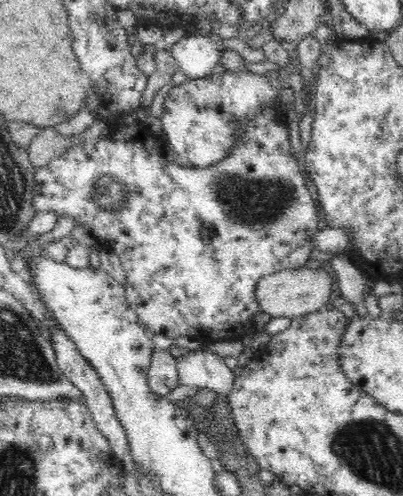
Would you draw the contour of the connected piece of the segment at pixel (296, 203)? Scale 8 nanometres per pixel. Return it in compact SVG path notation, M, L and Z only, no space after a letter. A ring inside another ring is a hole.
M279 103L261 109L255 119L247 119L247 122L242 124L242 129L236 132L238 145L232 147L232 153L220 163L215 163L215 166L203 170L190 165L182 168L175 164L173 159L167 157L163 145L157 144L156 137L150 133L146 122L132 118L121 119L117 125L113 126L108 136L75 145L67 149L61 157L55 157L49 165L37 168L34 176L34 211L52 211L61 217L73 217L78 224L85 223L104 246L119 255L119 260L127 273L124 285L127 303L136 311L140 321L147 324L155 334L163 333L171 339L185 335L199 342L239 341L249 333L257 331L252 317L255 313L261 312L260 305L255 299L259 279L279 271L305 267L311 261L310 255L314 249L311 236L319 230L320 210L311 198L303 172L300 171L300 166L303 165L301 159L291 157L289 124L284 121L283 115L284 112L279 108Z

